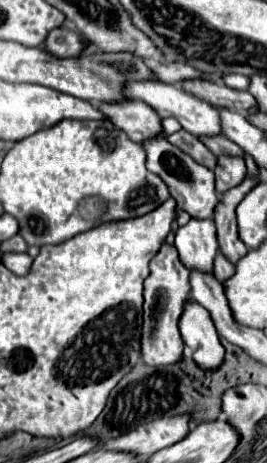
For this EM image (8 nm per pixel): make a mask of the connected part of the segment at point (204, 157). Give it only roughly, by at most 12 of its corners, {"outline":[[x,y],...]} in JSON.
{"outline":[[180,130],[168,138],[198,164],[216,168],[218,158],[192,134]]}

